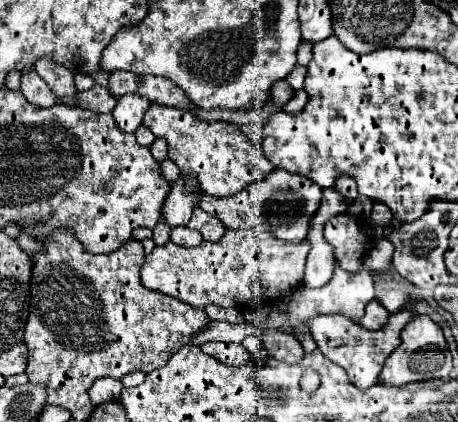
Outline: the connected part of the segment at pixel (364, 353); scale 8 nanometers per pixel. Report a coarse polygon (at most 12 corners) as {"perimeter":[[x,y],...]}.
{"perimeter":[[403,310],[383,330],[355,328],[339,314],[313,318],[319,350],[367,390],[411,320]]}

